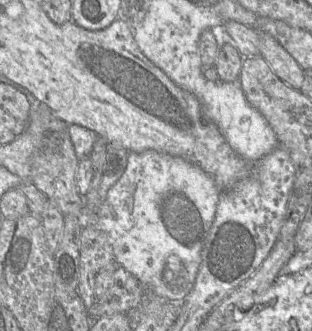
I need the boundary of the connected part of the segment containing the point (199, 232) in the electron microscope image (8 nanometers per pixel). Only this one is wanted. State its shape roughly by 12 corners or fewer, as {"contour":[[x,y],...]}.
{"contour":[[129,152],[88,223],[144,299],[194,285],[220,194],[189,161]]}

